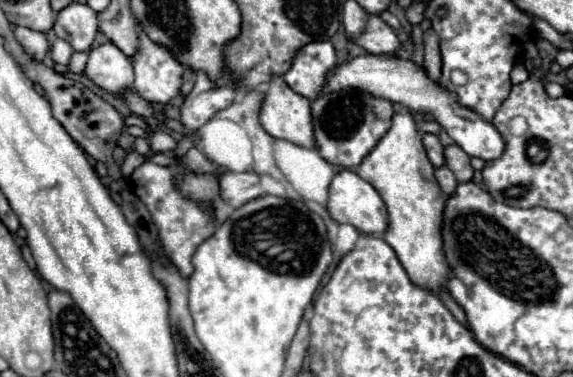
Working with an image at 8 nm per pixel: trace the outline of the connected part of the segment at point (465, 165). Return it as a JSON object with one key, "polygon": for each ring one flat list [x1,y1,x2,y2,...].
{"polygon":[[448,145,444,149,444,157,446,157,446,167,450,167,458,179,458,183,464,181,472,181,472,165,470,165,470,157,458,147,458,145]]}

